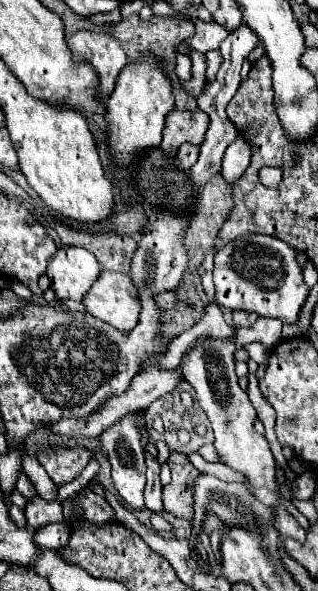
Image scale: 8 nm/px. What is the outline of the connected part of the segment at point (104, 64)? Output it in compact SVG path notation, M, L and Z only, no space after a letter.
M81 31L73 33L67 39L67 45L75 61L85 61L95 69L99 77L97 95L107 99L109 93L115 89L115 81L121 69L127 65L127 57L119 47L119 41L107 33Z

